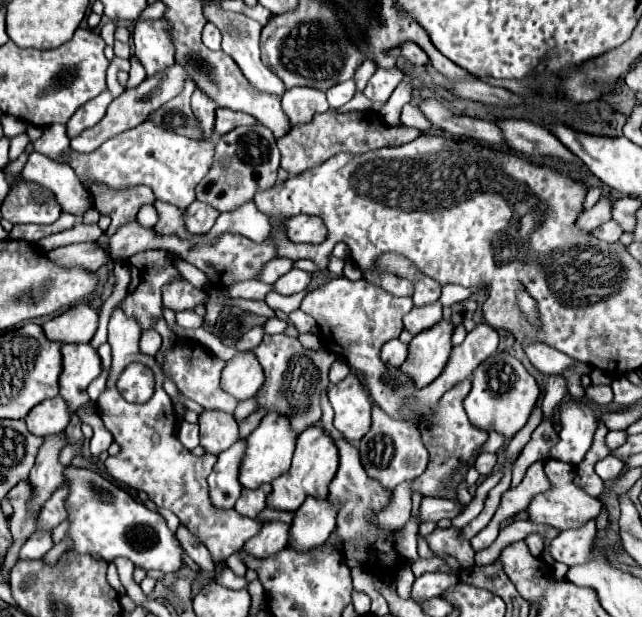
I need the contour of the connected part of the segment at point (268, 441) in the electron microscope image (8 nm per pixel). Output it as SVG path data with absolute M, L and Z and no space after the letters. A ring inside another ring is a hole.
M267 413L259 427L247 437L247 451L245 451L245 459L241 465L241 473L239 473L239 481L243 487L259 487L263 483L271 483L273 479L281 477L289 465L291 465L291 455L295 449L295 431L289 425L289 419L285 415L279 413Z

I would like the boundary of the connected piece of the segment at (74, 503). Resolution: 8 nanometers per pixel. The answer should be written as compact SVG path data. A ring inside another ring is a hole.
M67 467L65 481L69 483L67 511L69 511L69 537L73 539L71 551L99 553L103 559L127 557L143 569L161 569L165 573L177 573L183 567L183 551L175 535L169 531L165 519L137 503L129 493L107 481L95 471Z

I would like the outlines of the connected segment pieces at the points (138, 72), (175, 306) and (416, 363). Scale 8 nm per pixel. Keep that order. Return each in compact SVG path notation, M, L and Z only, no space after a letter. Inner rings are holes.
M133 55L131 59L131 75L129 75L129 81L127 81L127 89L131 89L131 87L137 87L147 75L145 75L145 69L143 69L143 65L139 63L139 59Z
M175 279L173 283L163 287L163 305L177 311L185 311L185 309L195 309L197 303L205 303L207 295L205 291L193 287L189 281L185 279Z
M441 321L437 323L437 327L415 335L409 343L407 359L399 369L413 381L415 389L427 387L431 381L437 379L437 375L441 375L451 355L453 327L455 325L449 321Z

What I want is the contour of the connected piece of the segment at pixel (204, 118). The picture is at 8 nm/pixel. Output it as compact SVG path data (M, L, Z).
M197 87L195 93L193 93L193 97L191 97L191 107L193 107L195 117L197 117L199 123L201 123L201 129L203 129L203 133L205 133L205 139L209 139L211 133L213 133L217 103L213 103L213 99L209 99L209 97Z

